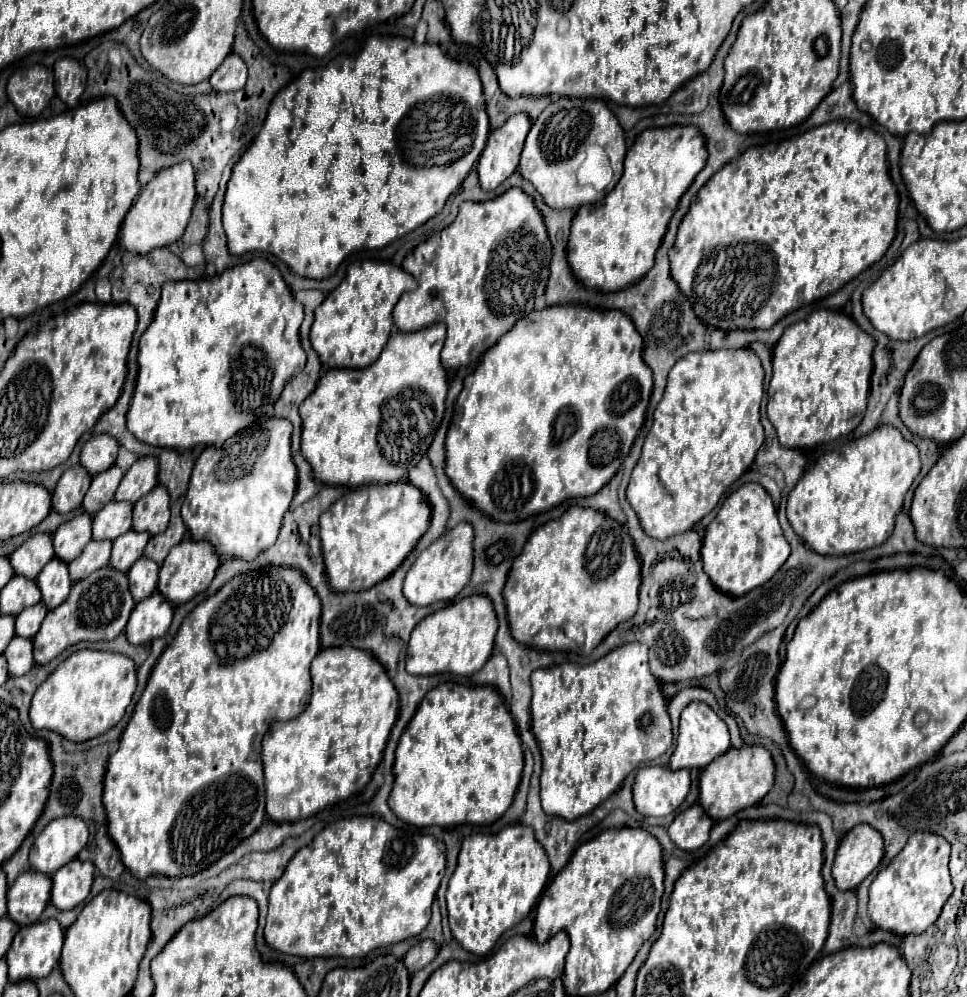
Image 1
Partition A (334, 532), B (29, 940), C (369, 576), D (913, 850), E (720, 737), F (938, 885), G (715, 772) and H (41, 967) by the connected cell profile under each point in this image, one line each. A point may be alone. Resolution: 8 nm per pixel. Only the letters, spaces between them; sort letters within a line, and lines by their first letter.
A C
B H
D F
E
G

